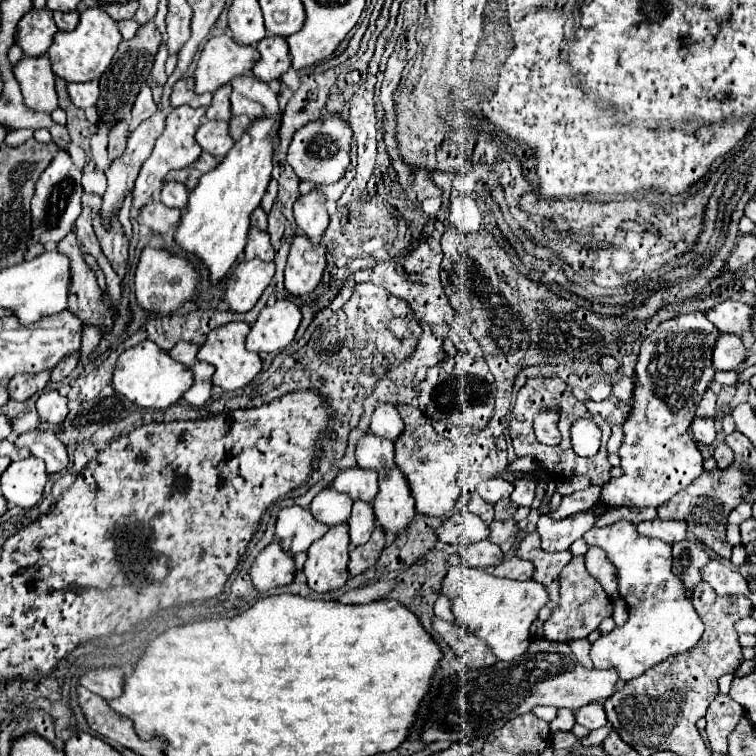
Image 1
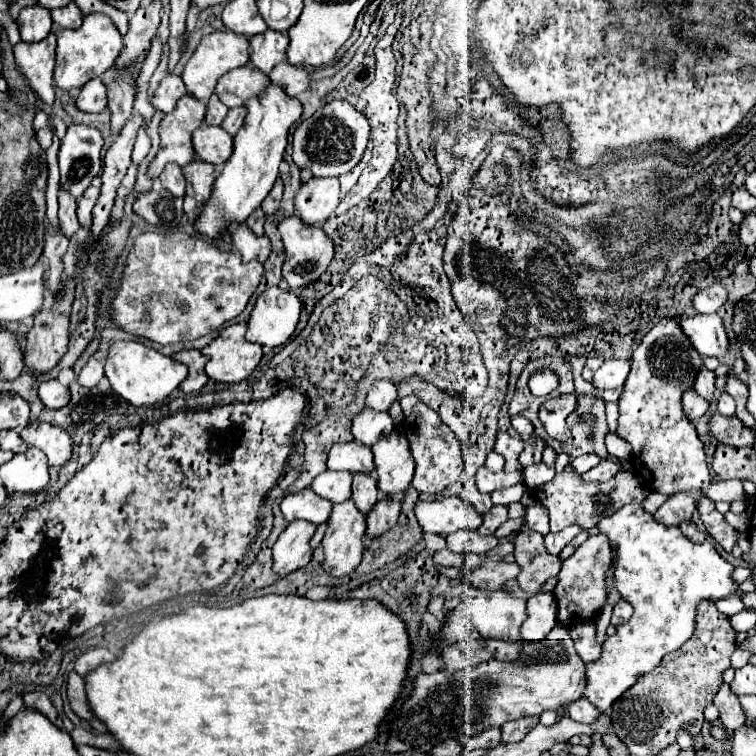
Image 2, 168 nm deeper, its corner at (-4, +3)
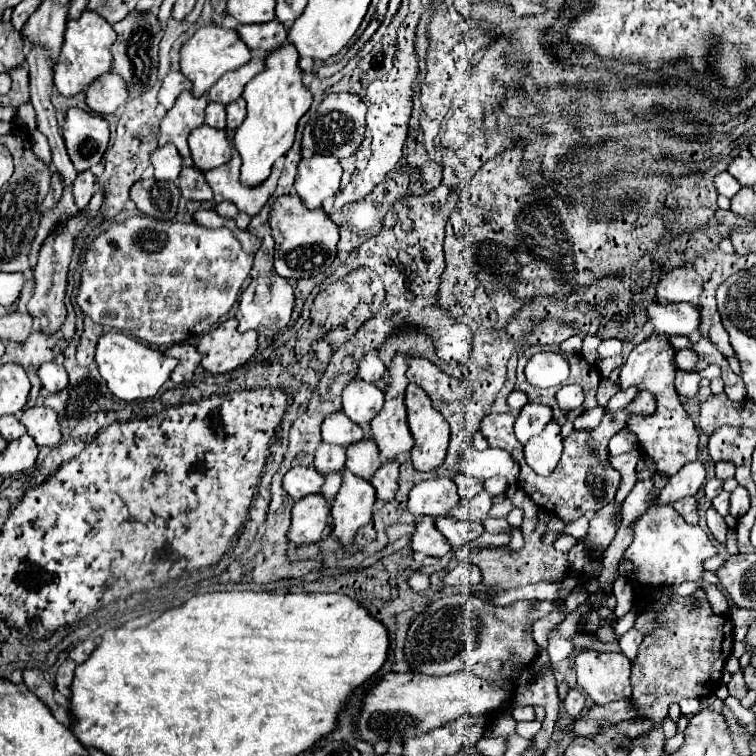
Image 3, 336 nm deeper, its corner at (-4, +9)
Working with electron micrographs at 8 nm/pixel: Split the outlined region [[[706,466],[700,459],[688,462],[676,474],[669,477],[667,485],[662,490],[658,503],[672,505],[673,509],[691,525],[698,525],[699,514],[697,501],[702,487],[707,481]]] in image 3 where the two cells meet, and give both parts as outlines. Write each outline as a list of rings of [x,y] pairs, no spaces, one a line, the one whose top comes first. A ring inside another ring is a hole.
[[[700,459],[688,462],[676,474],[669,477],[667,485],[662,490],[658,503],[660,505],[672,505],[686,496],[699,496],[702,487],[707,481],[706,466]]]
[[[686,496],[686,498],[675,501],[672,506],[685,519],[685,522],[691,525],[698,525],[700,519],[698,509],[700,505],[697,506],[697,501],[699,499],[699,496]]]

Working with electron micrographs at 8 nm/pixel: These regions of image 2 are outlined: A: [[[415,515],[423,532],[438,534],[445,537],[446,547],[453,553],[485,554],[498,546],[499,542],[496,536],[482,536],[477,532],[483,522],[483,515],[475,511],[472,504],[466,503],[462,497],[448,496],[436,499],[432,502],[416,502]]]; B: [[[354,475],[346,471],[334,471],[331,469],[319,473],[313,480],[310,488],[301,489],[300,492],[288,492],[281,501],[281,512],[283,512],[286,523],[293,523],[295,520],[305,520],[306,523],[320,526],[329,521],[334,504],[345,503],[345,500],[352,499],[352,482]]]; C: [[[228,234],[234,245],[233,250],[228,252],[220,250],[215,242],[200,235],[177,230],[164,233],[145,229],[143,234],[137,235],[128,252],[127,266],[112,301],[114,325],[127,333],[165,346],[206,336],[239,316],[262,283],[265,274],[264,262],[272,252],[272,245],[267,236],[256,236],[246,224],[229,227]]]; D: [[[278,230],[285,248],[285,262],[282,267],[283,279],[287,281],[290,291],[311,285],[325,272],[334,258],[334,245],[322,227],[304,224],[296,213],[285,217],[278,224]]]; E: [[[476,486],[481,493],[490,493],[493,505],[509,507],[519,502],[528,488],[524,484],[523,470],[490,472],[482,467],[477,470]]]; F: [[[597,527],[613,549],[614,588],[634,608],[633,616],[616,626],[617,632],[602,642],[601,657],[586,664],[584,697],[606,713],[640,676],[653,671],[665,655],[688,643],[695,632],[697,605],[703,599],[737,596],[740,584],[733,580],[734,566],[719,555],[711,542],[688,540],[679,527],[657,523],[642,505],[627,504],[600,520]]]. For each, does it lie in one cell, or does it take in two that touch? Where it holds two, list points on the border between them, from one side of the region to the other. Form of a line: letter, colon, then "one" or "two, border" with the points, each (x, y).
A: two, border (476, 531), (461, 529), (449, 533), (445, 537)
B: two, border (310, 489), (322, 498), (333, 505)
C: two, border (233, 248), (244, 260), (259, 259), (263, 263)
D: one
E: two, border (522, 482), (506, 488), (490, 493)
F: one

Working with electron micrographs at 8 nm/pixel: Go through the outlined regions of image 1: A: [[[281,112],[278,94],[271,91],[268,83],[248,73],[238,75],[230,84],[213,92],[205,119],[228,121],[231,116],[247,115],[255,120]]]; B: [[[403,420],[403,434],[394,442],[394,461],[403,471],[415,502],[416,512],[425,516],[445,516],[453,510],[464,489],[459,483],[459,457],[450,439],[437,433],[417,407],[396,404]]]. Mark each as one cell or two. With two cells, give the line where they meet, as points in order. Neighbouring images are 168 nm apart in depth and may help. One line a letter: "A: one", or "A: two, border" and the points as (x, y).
A: two, border (230, 83), (231, 89), (228, 101), (232, 115)
B: one

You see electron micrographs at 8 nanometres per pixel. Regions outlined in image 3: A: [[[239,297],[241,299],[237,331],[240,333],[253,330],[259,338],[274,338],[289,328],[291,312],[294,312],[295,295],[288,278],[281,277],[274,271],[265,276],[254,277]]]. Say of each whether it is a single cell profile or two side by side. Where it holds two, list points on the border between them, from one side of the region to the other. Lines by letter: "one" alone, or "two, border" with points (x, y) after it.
A: one

